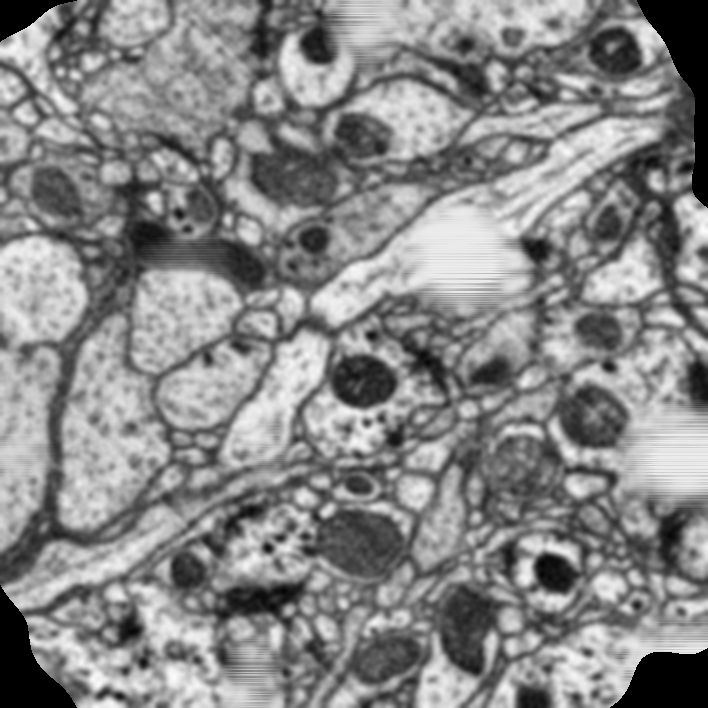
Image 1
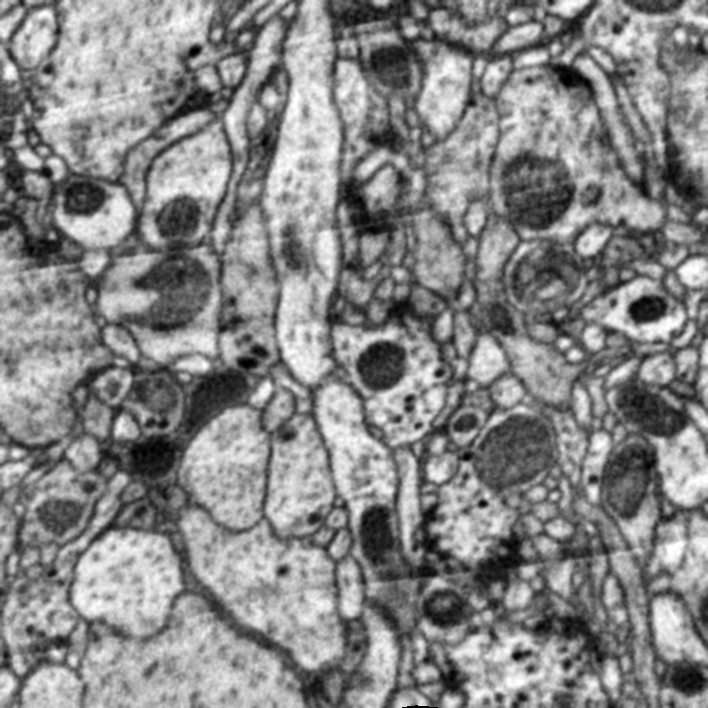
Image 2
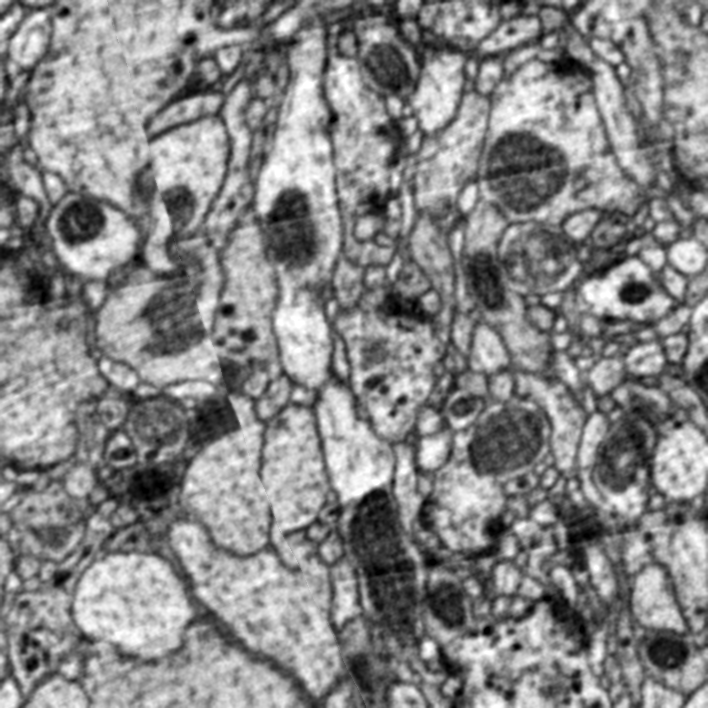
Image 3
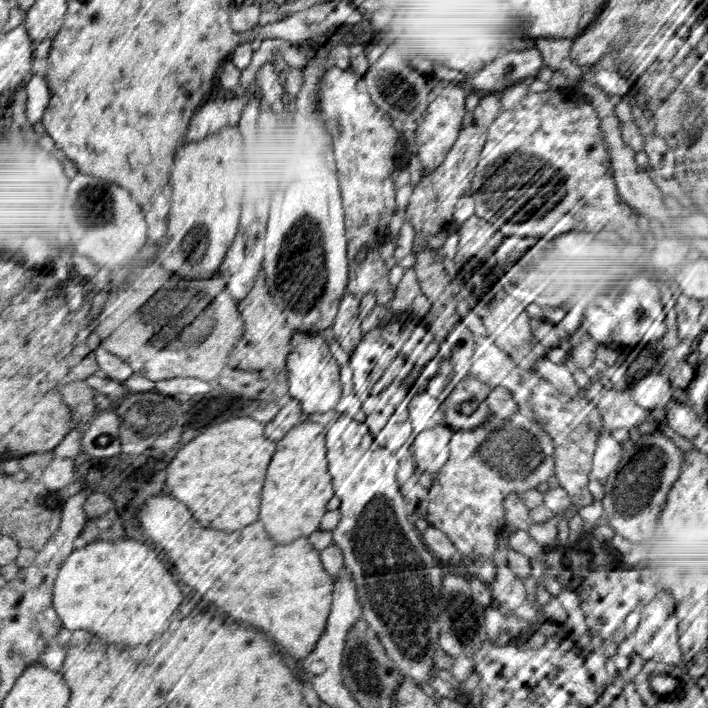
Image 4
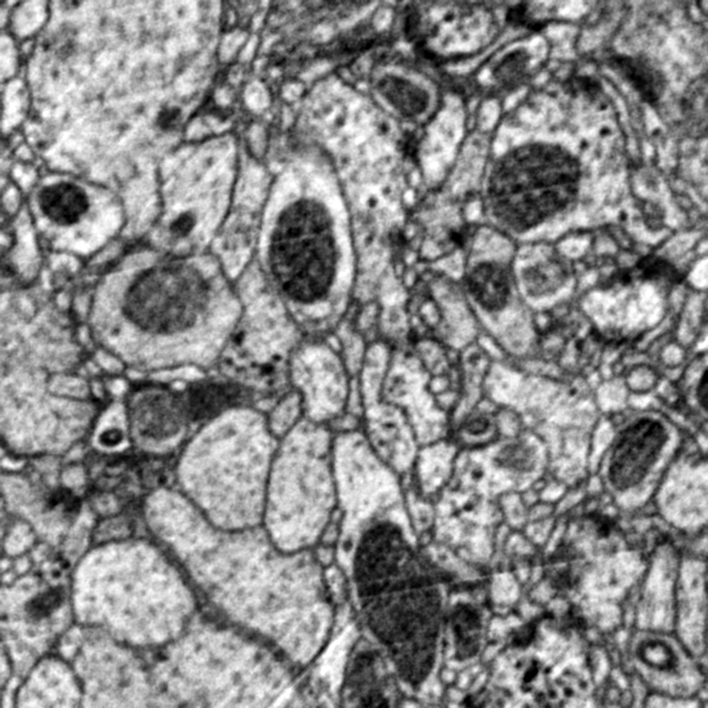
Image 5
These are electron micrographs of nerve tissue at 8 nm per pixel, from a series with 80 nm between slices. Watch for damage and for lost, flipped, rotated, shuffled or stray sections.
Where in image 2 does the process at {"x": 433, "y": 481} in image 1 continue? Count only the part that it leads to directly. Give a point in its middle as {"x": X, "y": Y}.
{"x": 507, "y": 391}

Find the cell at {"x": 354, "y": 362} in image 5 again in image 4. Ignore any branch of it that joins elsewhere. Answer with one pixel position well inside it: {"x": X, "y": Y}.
{"x": 346, "y": 328}

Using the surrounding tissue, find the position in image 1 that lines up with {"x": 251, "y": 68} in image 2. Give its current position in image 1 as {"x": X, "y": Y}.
{"x": 530, "y": 116}

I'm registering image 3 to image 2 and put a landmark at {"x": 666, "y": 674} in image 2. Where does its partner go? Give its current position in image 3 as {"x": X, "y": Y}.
{"x": 650, "y": 650}

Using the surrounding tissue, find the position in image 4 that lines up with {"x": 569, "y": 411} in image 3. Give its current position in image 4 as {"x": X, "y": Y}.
{"x": 578, "y": 436}

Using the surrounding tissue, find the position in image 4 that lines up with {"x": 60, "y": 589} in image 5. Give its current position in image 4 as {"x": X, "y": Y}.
{"x": 47, "y": 595}

